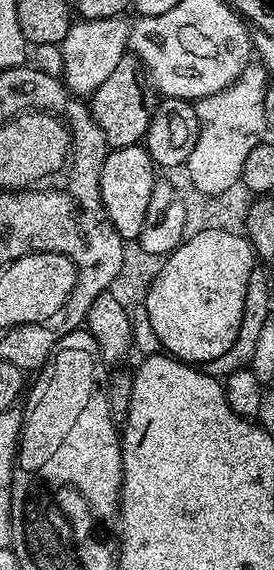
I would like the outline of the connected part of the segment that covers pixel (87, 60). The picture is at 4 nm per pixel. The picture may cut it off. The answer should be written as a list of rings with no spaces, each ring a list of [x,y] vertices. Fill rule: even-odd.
[[[123,17],[108,19],[84,19],[72,22],[69,33],[65,33],[63,50],[63,71],[61,78],[67,84],[67,90],[75,97],[90,97],[121,65],[129,51],[131,41],[131,23]]]

